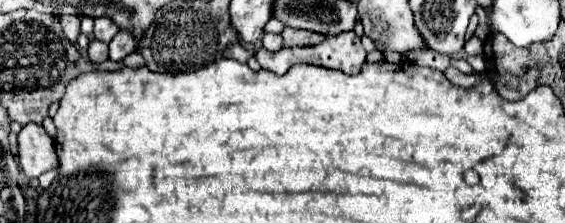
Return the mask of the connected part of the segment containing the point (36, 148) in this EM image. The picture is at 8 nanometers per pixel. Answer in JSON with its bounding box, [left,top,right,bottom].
[17,125,59,179]

